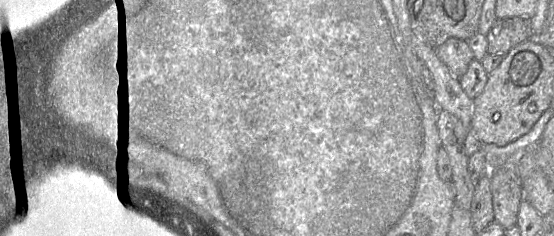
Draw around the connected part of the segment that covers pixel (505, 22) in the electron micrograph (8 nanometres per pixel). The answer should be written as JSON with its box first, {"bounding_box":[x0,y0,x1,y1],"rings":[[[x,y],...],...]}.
{"bounding_box":[486,17,532,54],"rings":[[[521,17],[497,18],[486,35],[488,54],[506,54],[516,45],[529,40],[532,36],[529,20]]]}

